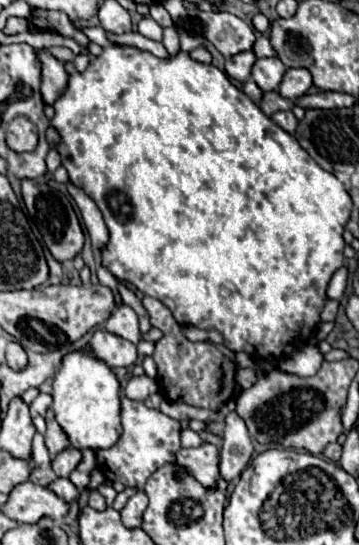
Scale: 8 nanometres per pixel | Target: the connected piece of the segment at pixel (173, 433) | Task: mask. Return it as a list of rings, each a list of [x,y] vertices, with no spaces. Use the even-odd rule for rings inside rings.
[[[121,397],[121,425],[125,435],[119,437],[115,447],[107,451],[97,451],[97,467],[109,481],[121,481],[125,487],[143,489],[145,481],[159,467],[175,459],[175,453],[181,449],[181,423],[163,415],[157,409],[145,407],[141,401],[131,401]]]

